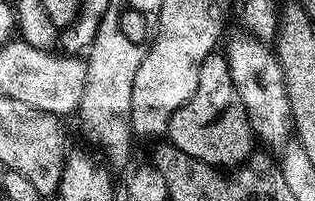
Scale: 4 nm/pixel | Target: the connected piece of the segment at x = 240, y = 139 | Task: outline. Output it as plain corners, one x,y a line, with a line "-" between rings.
224,52
209,54
199,73
199,87
195,95
179,111
175,111
167,137
173,140
170,141
172,148
214,167
237,167
249,160
255,149
253,128
243,107
243,99
239,99
239,91
235,91
229,59

